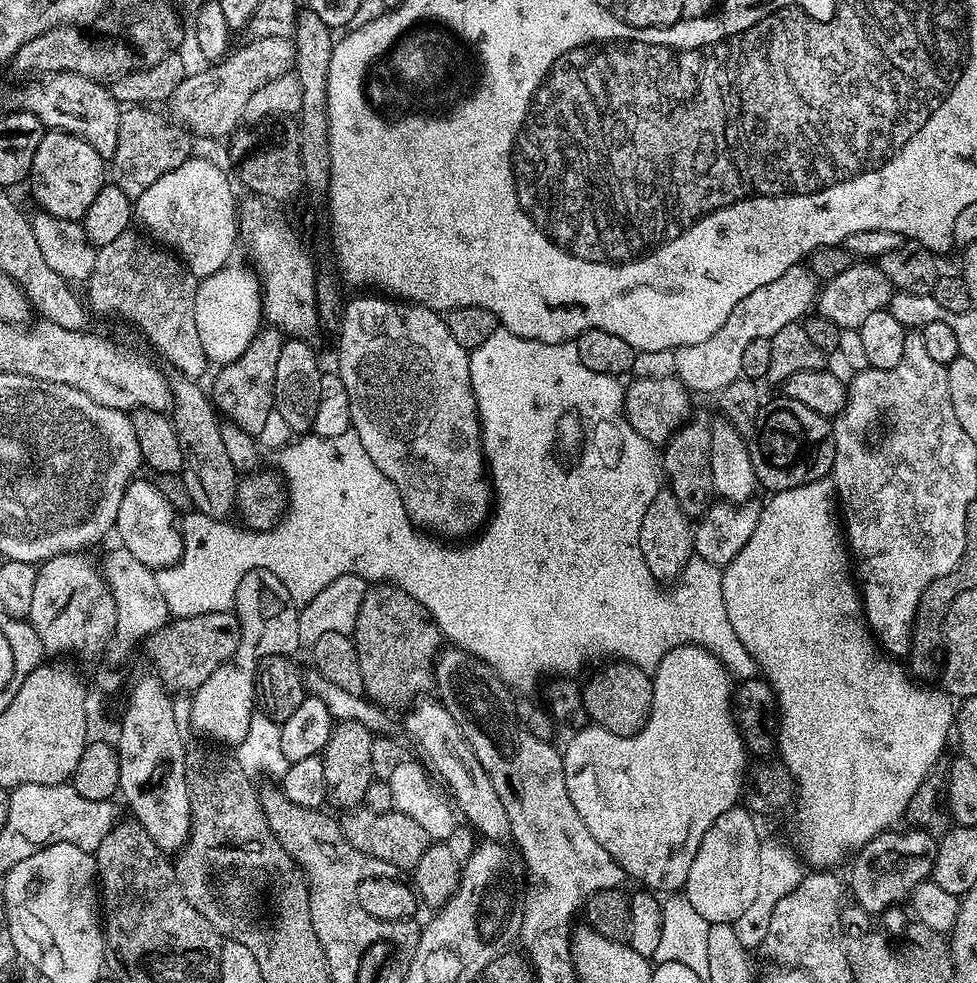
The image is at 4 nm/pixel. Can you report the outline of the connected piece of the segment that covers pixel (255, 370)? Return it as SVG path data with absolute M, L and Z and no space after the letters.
M271 326L263 327L238 359L223 365L217 371L219 373L214 378L212 388L210 387L210 399L217 411L229 423L255 436L262 431L268 415L275 409L274 377L283 341L283 333Z

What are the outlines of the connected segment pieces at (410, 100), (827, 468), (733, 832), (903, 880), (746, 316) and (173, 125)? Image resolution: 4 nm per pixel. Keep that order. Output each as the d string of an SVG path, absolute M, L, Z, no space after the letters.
M420 16L412 20L412 24L404 24L404 28L392 36L388 48L366 65L366 81L371 82L366 91L366 102L374 106L375 116L382 117L387 124L399 120L433 120L436 116L450 118L460 112L462 102L476 100L485 74L484 52L480 52L480 44L476 44L476 40L464 36L460 28L439 20L437 16Z
M779 399L769 404L768 401L761 403L758 418L747 437L756 483L761 489L769 488L767 491L772 494L825 479L832 470L836 445L831 437L829 417L814 414L814 410L810 410L810 406L802 406L802 402Z
M742 806L724 811L711 823L703 835L698 852L690 864L687 882L682 892L690 905L709 924L733 924L759 893L759 859L762 836L756 826L753 813Z
M889 830L886 832L881 832L879 836L876 836L870 842L866 842L863 848L860 849L859 852L855 853L854 859L851 861L852 864L852 888L850 884L850 892L856 895L856 900L858 903L861 904L862 907L865 908L868 912L884 912L887 910L888 907L891 906L895 900L900 900L909 895L912 889L916 887L917 884L921 884L921 882L929 875L930 868L929 868L929 860L930 857L933 855L934 852L934 840L931 840L928 837L929 833L924 830L911 830L912 832L896 832L897 830Z
M797 266L786 270L774 282L766 282L766 286L758 286L754 294L746 294L734 310L730 310L730 318L722 322L718 334L710 334L706 342L694 342L694 346L682 346L674 351L674 370L676 379L683 382L689 393L712 392L718 394L730 382L741 379L742 353L750 342L758 338L771 340L782 326L790 326L803 321L809 315L808 307L818 300L818 281L807 267Z
M128 106L120 113L118 122L118 146L114 150L110 161L110 176L116 185L133 202L162 174L170 174L170 170L178 170L182 162L186 162L194 155L194 137L188 129L177 124L175 120L164 116L152 106Z

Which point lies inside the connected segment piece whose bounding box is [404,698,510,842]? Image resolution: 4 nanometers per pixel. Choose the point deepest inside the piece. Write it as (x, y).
(440, 739)

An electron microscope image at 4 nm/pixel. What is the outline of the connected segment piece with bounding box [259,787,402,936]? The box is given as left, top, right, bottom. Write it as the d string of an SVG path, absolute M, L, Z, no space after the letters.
M279 787L268 788L265 791L263 789L259 793L259 798L268 829L278 838L282 848L303 869L304 876L307 878L311 925L314 928L328 928L328 936L332 936L332 920L348 920L348 916L344 916L344 908L348 908L348 900L356 900L356 904L360 903L358 888L360 888L362 882L373 880L376 877L392 879L401 877L402 869L398 866L393 866L390 862L383 862L381 859L362 854L360 850L355 850L350 846L345 840L339 821L326 815L325 811L300 807L297 803L290 802L286 798L283 789Z

